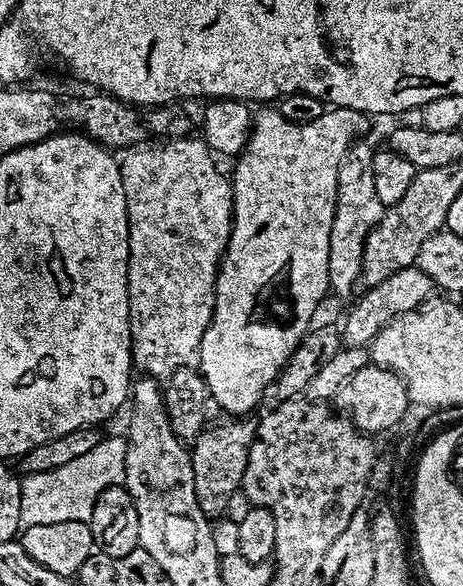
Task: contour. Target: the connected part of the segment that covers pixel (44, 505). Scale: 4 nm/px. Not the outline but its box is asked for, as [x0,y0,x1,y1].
[19,437,126,527]

